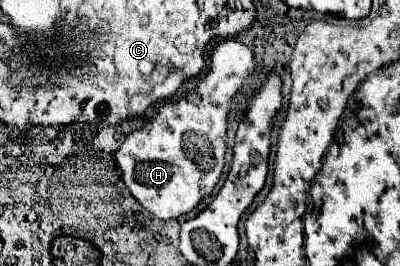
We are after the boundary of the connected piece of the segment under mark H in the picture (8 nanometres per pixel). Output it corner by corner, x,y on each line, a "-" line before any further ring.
235,39
221,41
211,53
211,69
203,81
177,103
163,105
157,115
139,131
127,135
125,143
115,153
117,165
123,171
123,181
131,195
143,205
147,213
157,219
177,219
191,213
203,201
203,187
215,187
223,173
225,153
227,153
227,117
231,101
245,83
245,79
255,71
255,57
251,49

